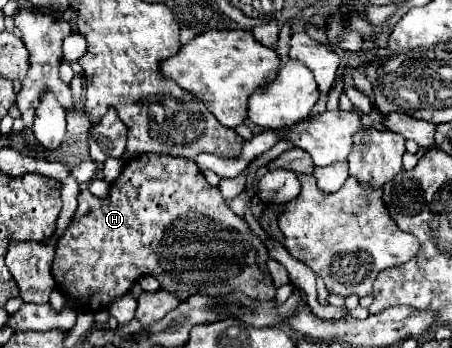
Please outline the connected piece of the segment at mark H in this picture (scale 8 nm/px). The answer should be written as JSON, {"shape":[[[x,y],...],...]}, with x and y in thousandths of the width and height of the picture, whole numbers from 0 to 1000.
{"shape":[[[310,443],[283,460],[265,506],[243,529],[239,569],[212,569],[195,546],[177,552],[173,603],[124,707],[115,793],[128,833],[159,868],[168,862],[168,891],[199,902],[239,885],[319,787],[341,793],[354,822],[398,868],[416,862],[420,845],[491,851],[513,839],[535,839],[562,862],[602,862],[611,828],[602,805],[584,805],[588,741],[593,724],[575,684],[558,672],[540,626],[527,626],[504,598],[487,546],[456,523],[434,466],[372,443]]]}

